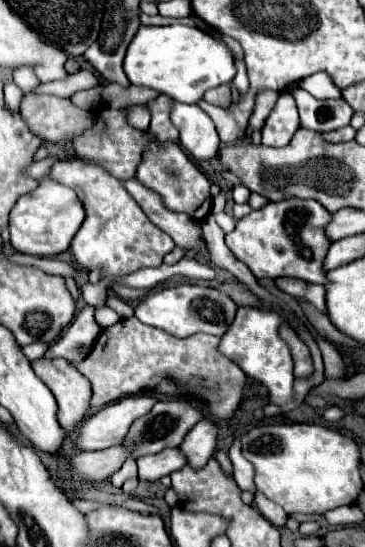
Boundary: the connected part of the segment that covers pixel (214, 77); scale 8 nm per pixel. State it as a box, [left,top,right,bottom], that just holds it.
[123,24,235,104]

